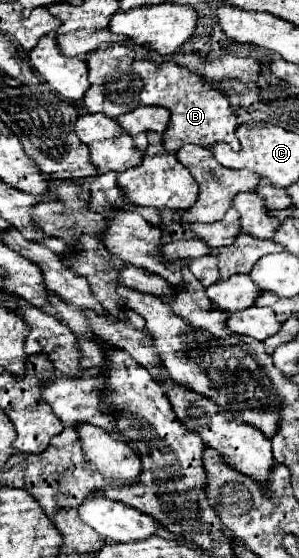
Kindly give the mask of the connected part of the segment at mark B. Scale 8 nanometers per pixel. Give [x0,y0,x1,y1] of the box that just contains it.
[133,60,239,152]

